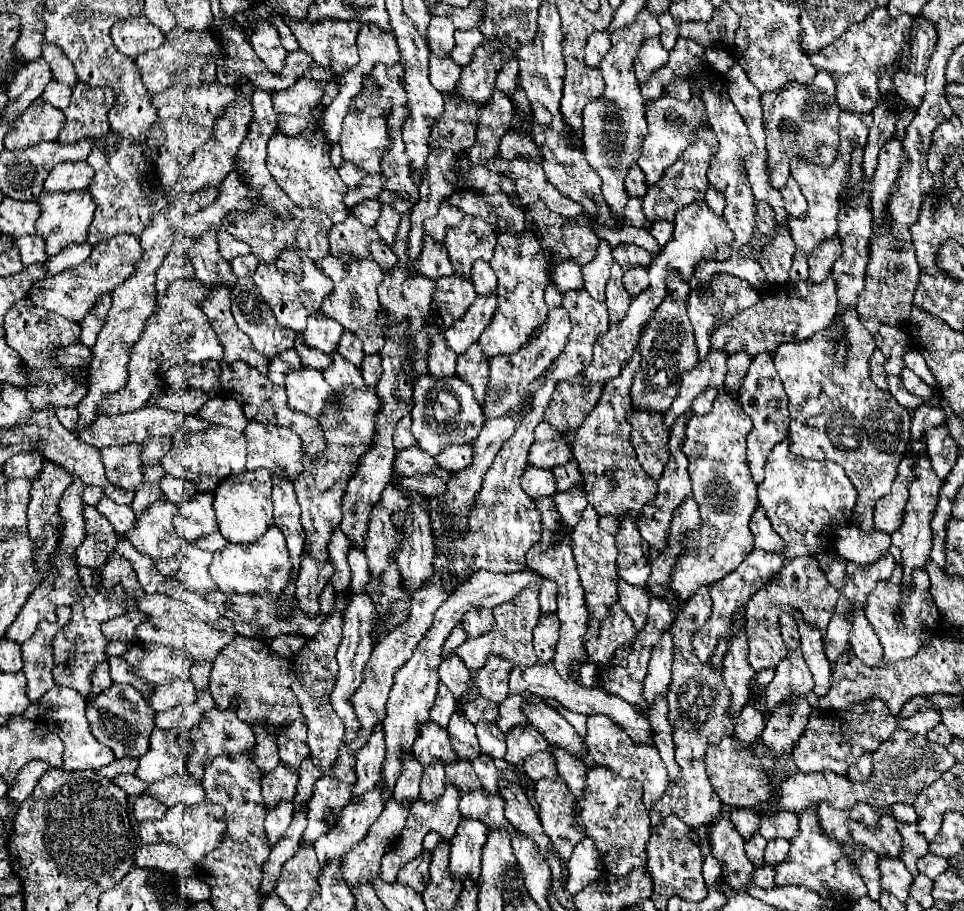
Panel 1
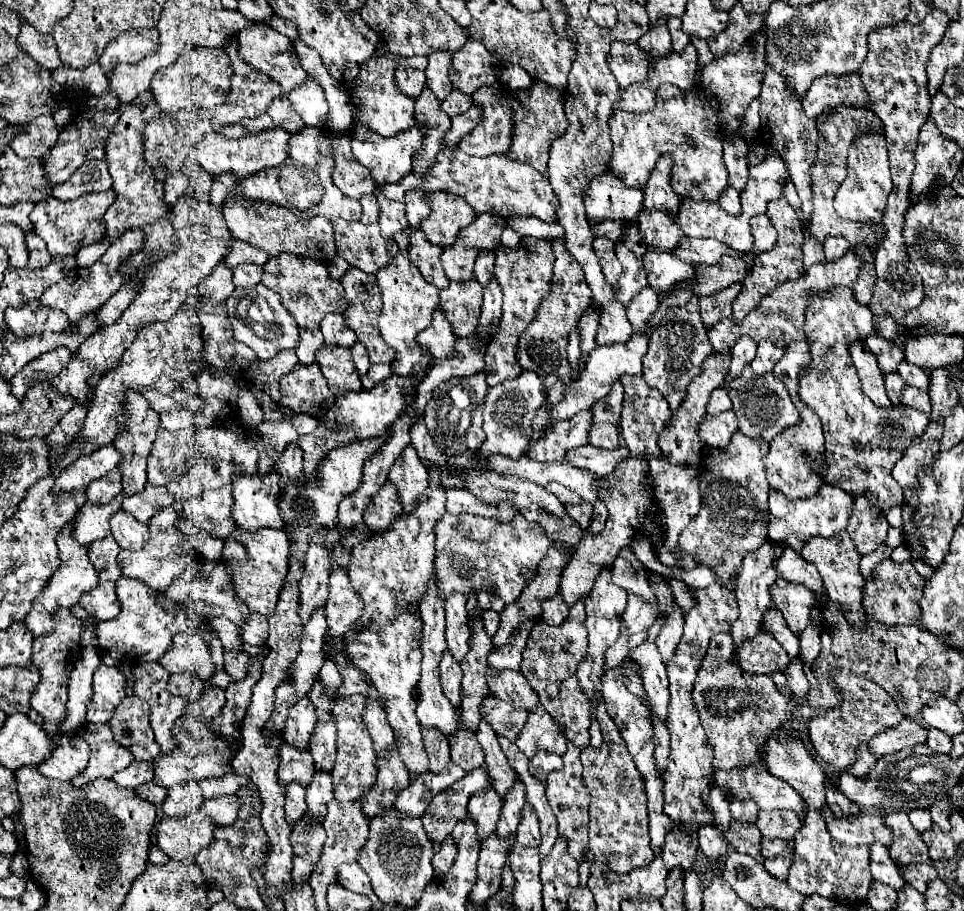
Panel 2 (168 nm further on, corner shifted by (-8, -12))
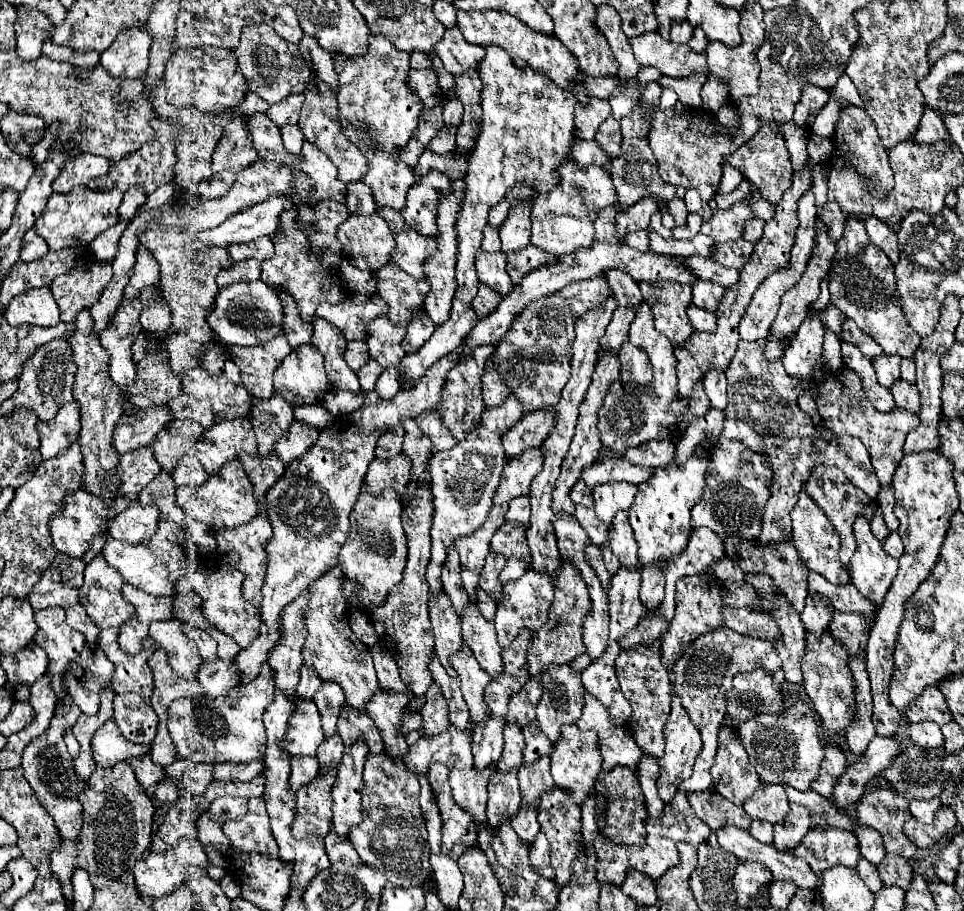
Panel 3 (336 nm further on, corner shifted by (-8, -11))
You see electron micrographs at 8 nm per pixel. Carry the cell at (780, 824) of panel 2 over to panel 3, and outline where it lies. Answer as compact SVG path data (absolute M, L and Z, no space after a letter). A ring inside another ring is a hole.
M760 784L752 798L744 802L744 810L752 816L752 818L760 818L760 820L768 820L772 824L782 822L784 816L788 816L788 798L786 792L780 784Z

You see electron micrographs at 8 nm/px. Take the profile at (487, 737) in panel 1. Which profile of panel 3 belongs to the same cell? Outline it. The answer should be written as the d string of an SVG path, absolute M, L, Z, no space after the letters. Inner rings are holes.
M540 832L534 844L530 846L530 864L532 870L538 872L540 876L554 880L554 868L550 866L550 858L548 858L548 838L544 836L544 832Z

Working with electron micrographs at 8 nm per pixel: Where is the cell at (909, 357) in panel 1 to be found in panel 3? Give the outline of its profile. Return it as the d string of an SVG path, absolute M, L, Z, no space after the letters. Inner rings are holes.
M902 358L902 366L900 366L900 376L908 382L916 382L916 364L912 358Z

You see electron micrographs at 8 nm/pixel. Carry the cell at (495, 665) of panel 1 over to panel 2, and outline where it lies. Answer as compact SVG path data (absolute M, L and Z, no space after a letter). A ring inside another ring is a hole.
M516 633L516 637L512 637L512 641L508 641L508 645L504 645L504 649L494 649L488 655L488 665L492 667L494 673L500 671L520 671L520 661L522 661L522 651L526 645L528 635L526 633Z

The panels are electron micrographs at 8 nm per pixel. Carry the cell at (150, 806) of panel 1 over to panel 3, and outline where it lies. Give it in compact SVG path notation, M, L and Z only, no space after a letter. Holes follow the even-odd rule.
M194 764L184 772L182 784L192 796L202 796L208 784L214 780L214 764Z

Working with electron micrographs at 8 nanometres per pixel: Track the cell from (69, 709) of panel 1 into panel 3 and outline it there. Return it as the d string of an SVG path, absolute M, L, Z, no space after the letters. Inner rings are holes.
M108 720L108 724L104 724L102 728L98 728L92 740L92 748L96 766L112 766L120 760L128 760L132 756L140 756L150 750L144 744L132 744L130 740L124 740L124 736L118 732L112 720Z

